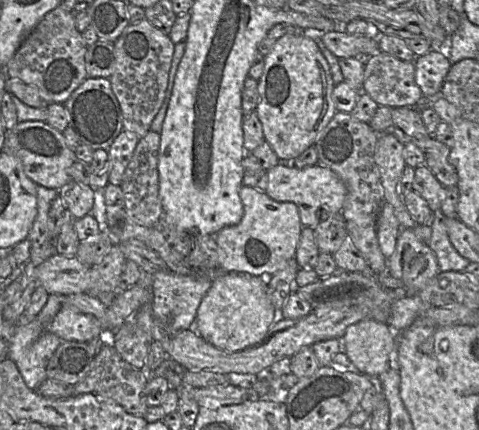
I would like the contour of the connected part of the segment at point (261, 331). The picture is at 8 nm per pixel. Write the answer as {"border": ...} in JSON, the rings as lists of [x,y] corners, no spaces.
{"border":[[[228,272],[211,283],[197,309],[194,330],[214,347],[235,353],[259,344],[278,320],[278,315],[268,296],[267,284],[261,277]]]}

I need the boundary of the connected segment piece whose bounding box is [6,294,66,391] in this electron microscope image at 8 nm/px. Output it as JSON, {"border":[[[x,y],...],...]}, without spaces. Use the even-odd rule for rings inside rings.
{"border":[[[50,294],[46,304],[37,317],[31,322],[26,322],[25,319],[21,319],[15,325],[13,337],[8,341],[6,358],[12,360],[16,364],[24,383],[31,390],[36,391],[41,383],[47,379],[47,364],[62,342],[57,335],[48,332],[46,326],[60,311],[65,296],[66,295]]]}

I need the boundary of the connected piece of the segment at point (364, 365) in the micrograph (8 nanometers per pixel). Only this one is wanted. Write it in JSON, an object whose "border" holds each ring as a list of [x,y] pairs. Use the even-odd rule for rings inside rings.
{"border":[[[374,320],[357,322],[346,329],[339,341],[345,345],[345,355],[362,375],[378,377],[388,369],[398,369],[397,337],[386,323]]]}

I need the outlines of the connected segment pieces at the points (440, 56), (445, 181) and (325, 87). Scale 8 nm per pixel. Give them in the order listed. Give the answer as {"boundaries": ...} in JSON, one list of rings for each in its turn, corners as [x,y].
{"boundaries":[[[[446,48],[443,51],[430,50],[414,60],[415,82],[423,96],[441,97],[440,91],[449,72],[451,63],[447,58]]],[[[432,136],[424,151],[424,164],[429,167],[436,179],[445,188],[455,187],[458,183],[457,171],[449,161],[450,149]]],[[[290,33],[276,41],[264,60],[264,70],[258,80],[259,102],[256,107],[264,139],[280,161],[294,161],[307,148],[315,145],[318,136],[337,112],[332,98],[335,85],[330,66],[312,38]]]]}

